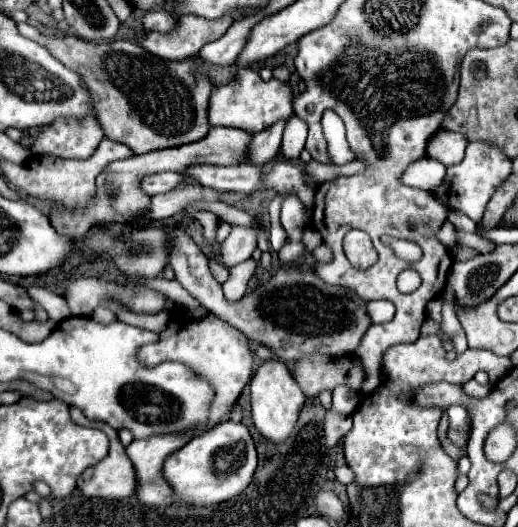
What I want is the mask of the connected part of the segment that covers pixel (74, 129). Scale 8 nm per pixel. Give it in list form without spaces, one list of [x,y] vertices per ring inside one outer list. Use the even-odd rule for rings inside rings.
[[[60,118],[40,128],[34,136],[34,154],[54,154],[60,158],[90,158],[104,138],[104,130],[94,118],[70,120]]]

